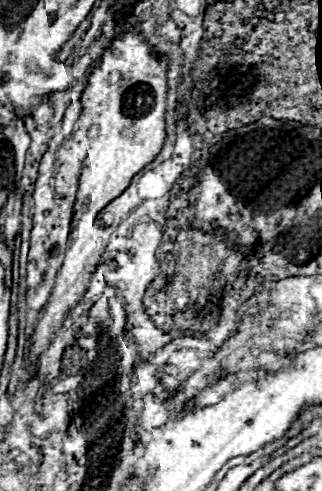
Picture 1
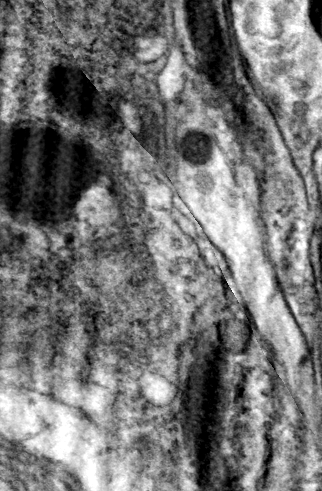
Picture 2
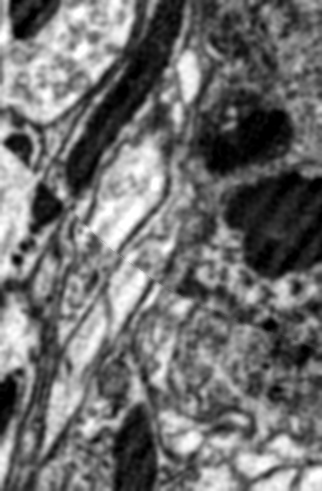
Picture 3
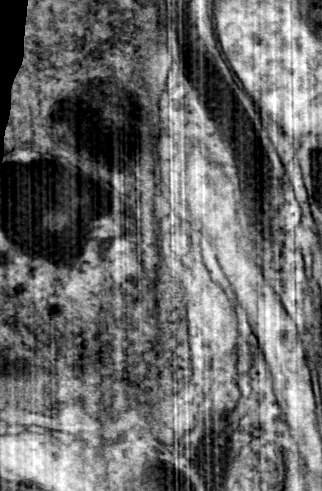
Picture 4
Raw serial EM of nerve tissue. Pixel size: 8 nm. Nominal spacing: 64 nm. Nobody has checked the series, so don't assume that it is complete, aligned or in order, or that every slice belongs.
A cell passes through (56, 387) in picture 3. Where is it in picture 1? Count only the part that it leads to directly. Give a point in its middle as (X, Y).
(123, 127)

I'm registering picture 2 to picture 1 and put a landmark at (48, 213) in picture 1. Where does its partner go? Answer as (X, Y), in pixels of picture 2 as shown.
(292, 227)

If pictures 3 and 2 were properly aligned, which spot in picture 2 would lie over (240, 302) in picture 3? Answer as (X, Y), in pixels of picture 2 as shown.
(75, 260)

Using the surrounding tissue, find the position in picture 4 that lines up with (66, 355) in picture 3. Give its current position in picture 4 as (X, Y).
(295, 339)

